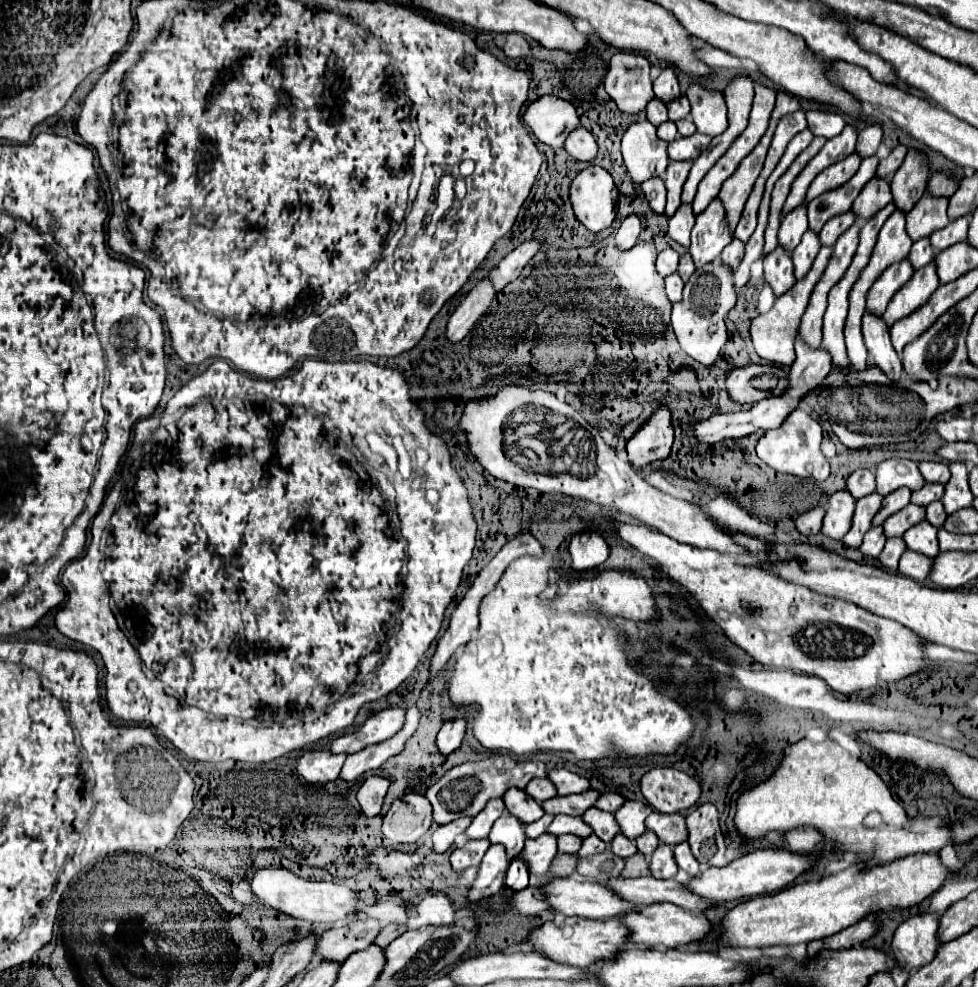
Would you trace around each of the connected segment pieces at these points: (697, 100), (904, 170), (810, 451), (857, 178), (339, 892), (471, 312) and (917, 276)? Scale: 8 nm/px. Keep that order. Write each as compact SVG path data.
M699 83L689 85L687 99L691 101L691 119L699 133L719 135L727 127L727 107L721 91L707 89Z
M909 149L903 165L895 171L891 179L891 191L893 201L899 209L911 211L913 203L921 199L921 195L927 191L929 181L929 159L919 149Z
M797 407L787 415L781 427L763 433L763 437L757 443L757 455L779 473L791 473L797 477L813 477L815 481L825 481L829 477L829 463L819 449L821 437L823 429L819 421L815 421L809 413Z
M877 155L865 157L859 171L845 185L841 185L837 189L831 189L831 191L825 191L817 199L813 199L809 203L809 227L813 231L821 231L821 227L825 225L827 219L831 219L833 215L849 211L855 197L859 195L861 187L875 175L877 165L879 165Z
M261 867L253 873L251 889L259 901L265 905L287 913L297 919L313 921L313 923L337 923L343 921L349 913L357 913L355 907L355 893L345 885L325 883L325 881L311 881L295 875L287 867Z
M483 277L475 283L475 287L465 295L465 299L459 303L455 313L451 315L447 323L447 337L457 343L461 341L467 331L473 327L473 323L489 309L491 301L495 299L495 287L489 277Z
M933 259L925 267L917 269L909 279L909 283L905 283L905 287L901 287L897 295L893 295L883 317L887 319L889 325L893 325L897 319L901 319L901 315L909 315L909 311L921 307L921 303L925 303L925 299L929 299L929 295L937 287L939 287L937 263Z

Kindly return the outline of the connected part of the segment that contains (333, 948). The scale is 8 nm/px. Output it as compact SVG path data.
M363 919L339 929L329 929L317 941L317 955L343 963L353 951L365 949L369 943L373 943L379 931L381 929L377 919Z

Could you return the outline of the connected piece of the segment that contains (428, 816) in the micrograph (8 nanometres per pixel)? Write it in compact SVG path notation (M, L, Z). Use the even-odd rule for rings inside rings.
M407 793L395 799L383 817L383 835L393 843L411 845L429 831L433 823L431 803L421 793Z

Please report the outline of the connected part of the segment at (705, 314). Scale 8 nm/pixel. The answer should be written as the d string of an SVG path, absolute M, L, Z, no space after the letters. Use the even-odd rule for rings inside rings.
M721 259L705 263L689 277L683 289L683 299L673 303L673 311L671 311L671 325L675 329L677 341L689 357L693 357L703 365L715 363L719 351L727 343L725 315L735 305L735 301L737 301L737 293L733 285L733 269L727 267Z

